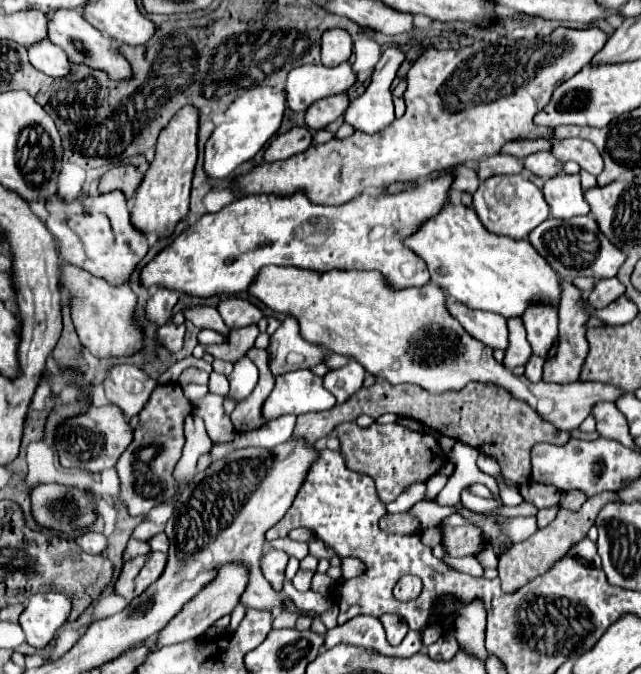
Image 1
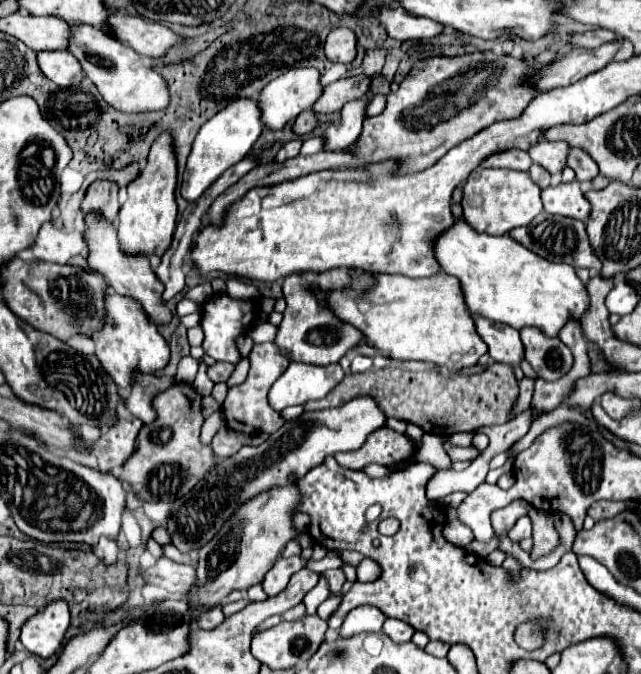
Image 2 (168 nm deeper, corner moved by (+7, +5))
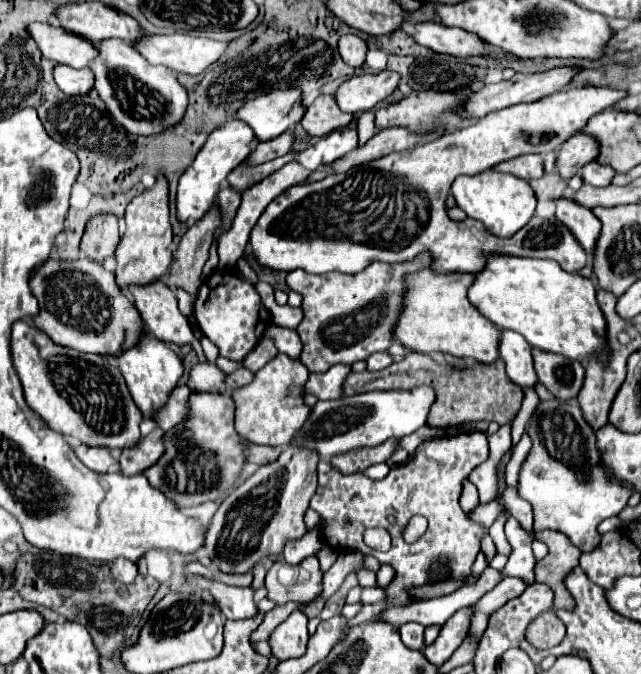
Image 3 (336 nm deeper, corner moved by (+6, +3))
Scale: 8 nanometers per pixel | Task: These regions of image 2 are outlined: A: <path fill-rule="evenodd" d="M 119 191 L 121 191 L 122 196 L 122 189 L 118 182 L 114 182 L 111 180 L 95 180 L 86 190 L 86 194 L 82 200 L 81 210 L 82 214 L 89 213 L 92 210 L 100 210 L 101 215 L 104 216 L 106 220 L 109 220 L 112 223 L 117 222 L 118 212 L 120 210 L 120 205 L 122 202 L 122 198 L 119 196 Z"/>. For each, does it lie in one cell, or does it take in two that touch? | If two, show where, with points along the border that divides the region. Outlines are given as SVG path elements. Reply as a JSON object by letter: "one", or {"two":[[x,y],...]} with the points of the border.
{"A":"one"}

